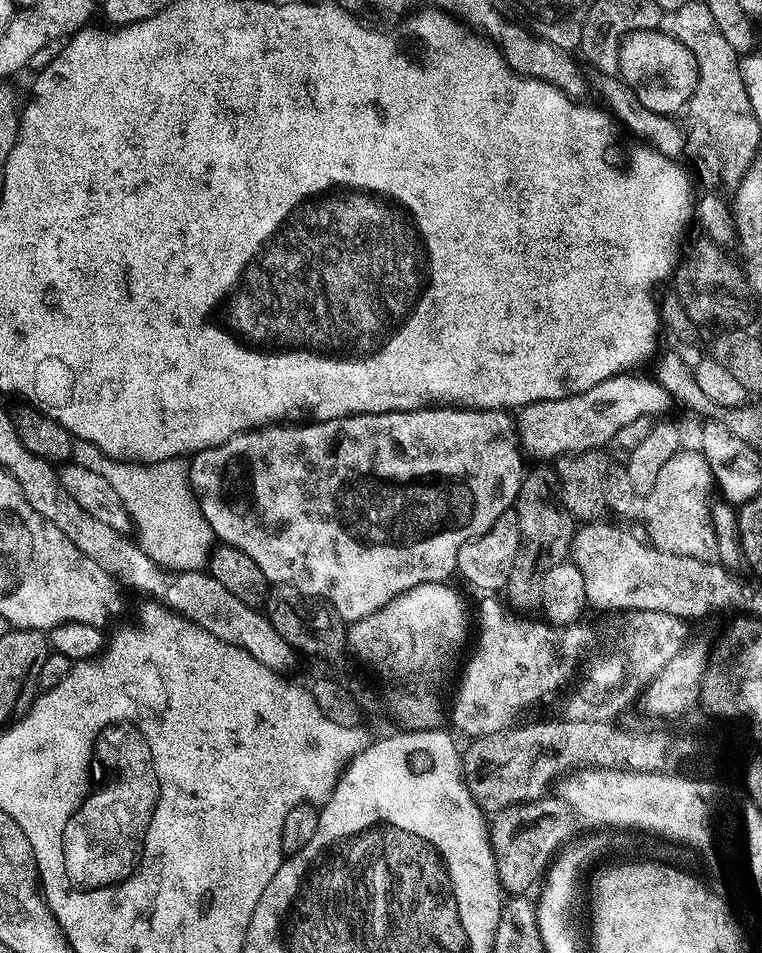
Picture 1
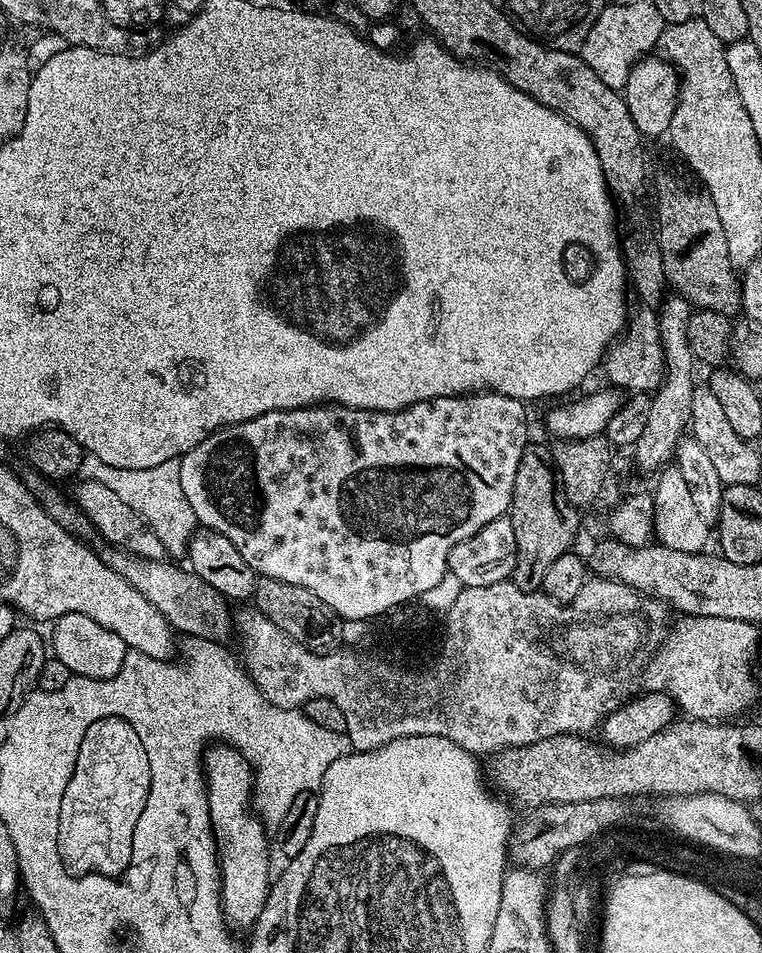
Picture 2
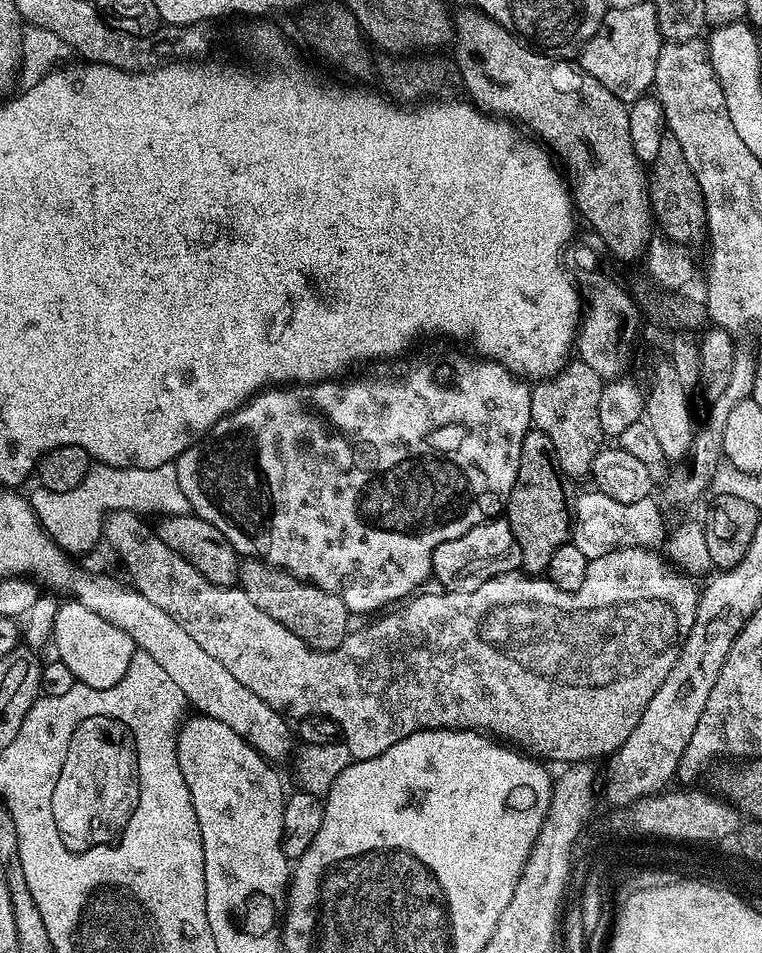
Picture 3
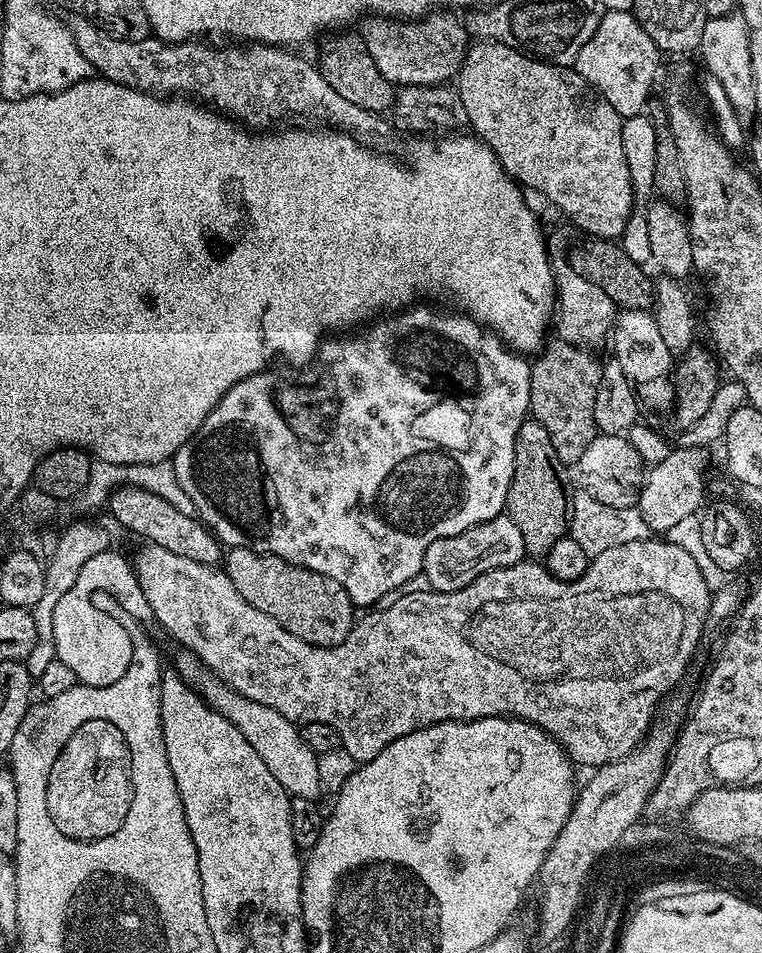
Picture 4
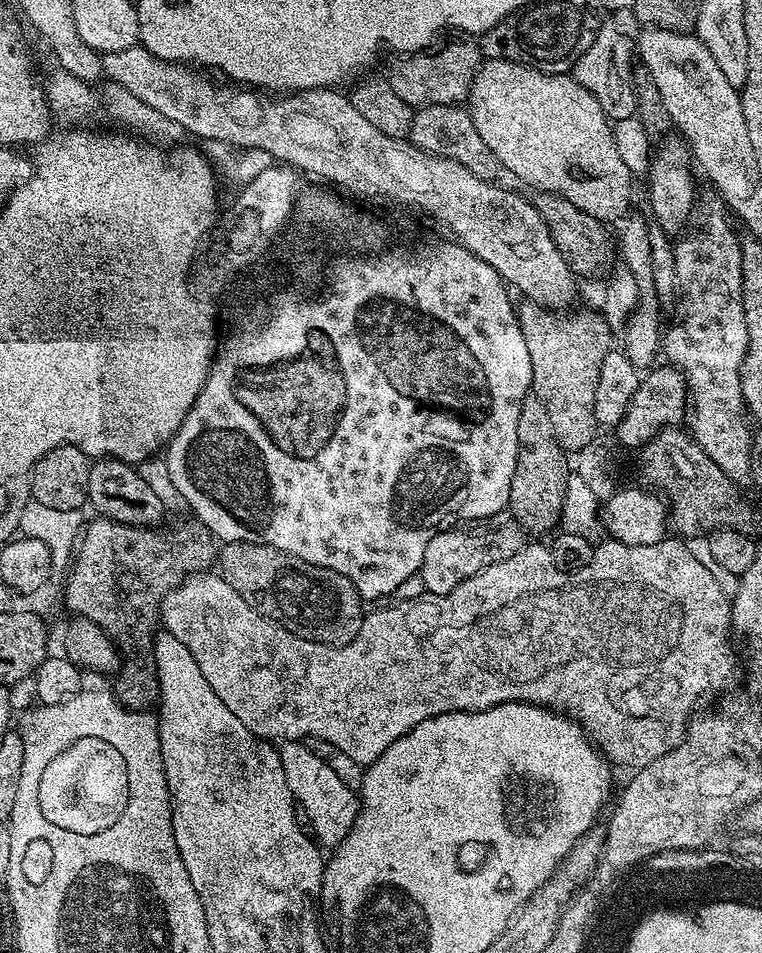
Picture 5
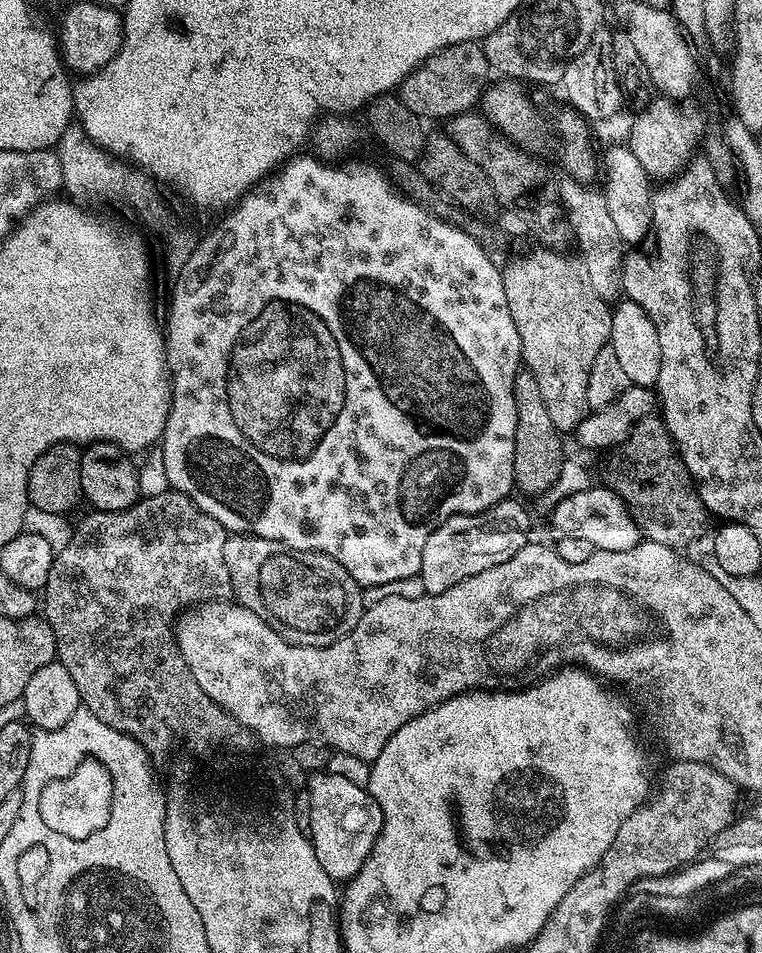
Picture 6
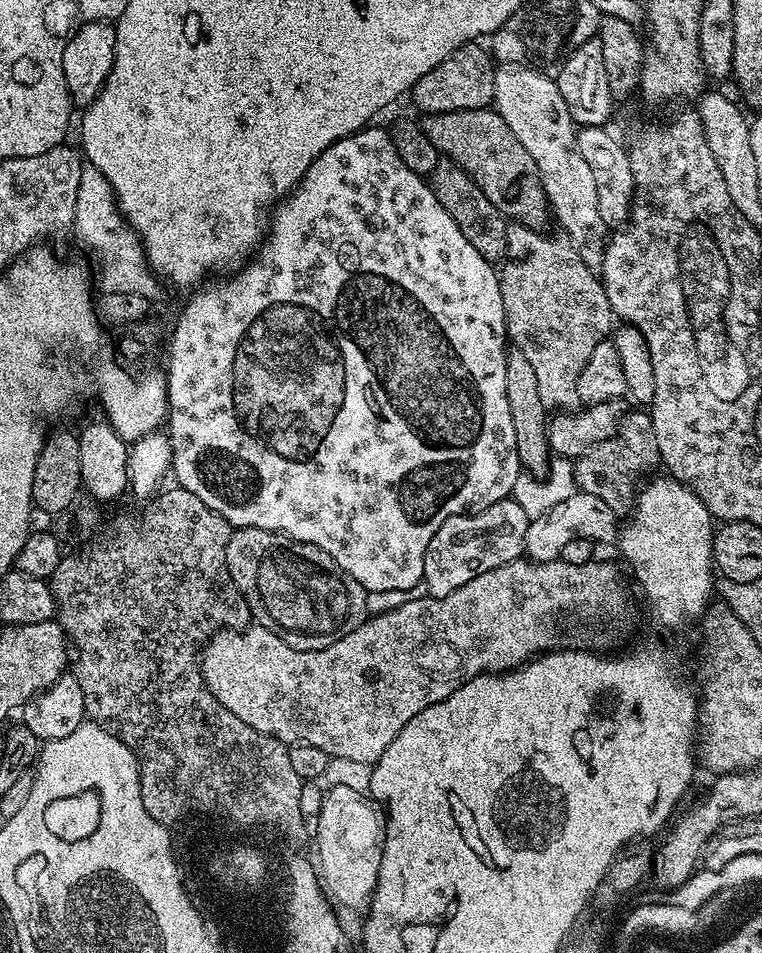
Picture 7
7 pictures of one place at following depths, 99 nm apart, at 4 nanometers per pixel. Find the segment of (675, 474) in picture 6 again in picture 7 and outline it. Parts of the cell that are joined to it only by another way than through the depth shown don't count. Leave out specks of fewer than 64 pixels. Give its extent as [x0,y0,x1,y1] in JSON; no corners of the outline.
[572,410,660,518]

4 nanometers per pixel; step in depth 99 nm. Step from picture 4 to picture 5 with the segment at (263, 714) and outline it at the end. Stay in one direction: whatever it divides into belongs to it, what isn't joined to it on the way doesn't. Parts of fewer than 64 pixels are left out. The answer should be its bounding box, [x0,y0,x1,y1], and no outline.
[278,741,361,850]

